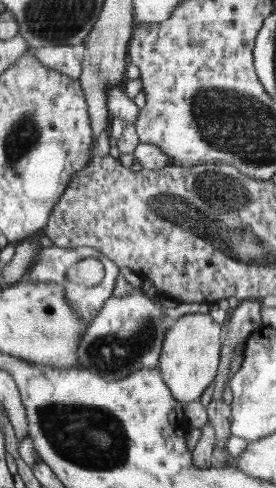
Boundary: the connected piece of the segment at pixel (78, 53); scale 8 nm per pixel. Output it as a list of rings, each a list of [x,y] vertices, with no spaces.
[[[48,45],[31,48],[31,53],[45,64],[56,71],[62,71],[66,76],[74,80],[80,79],[83,73],[83,58],[85,57],[85,46],[73,45]]]

